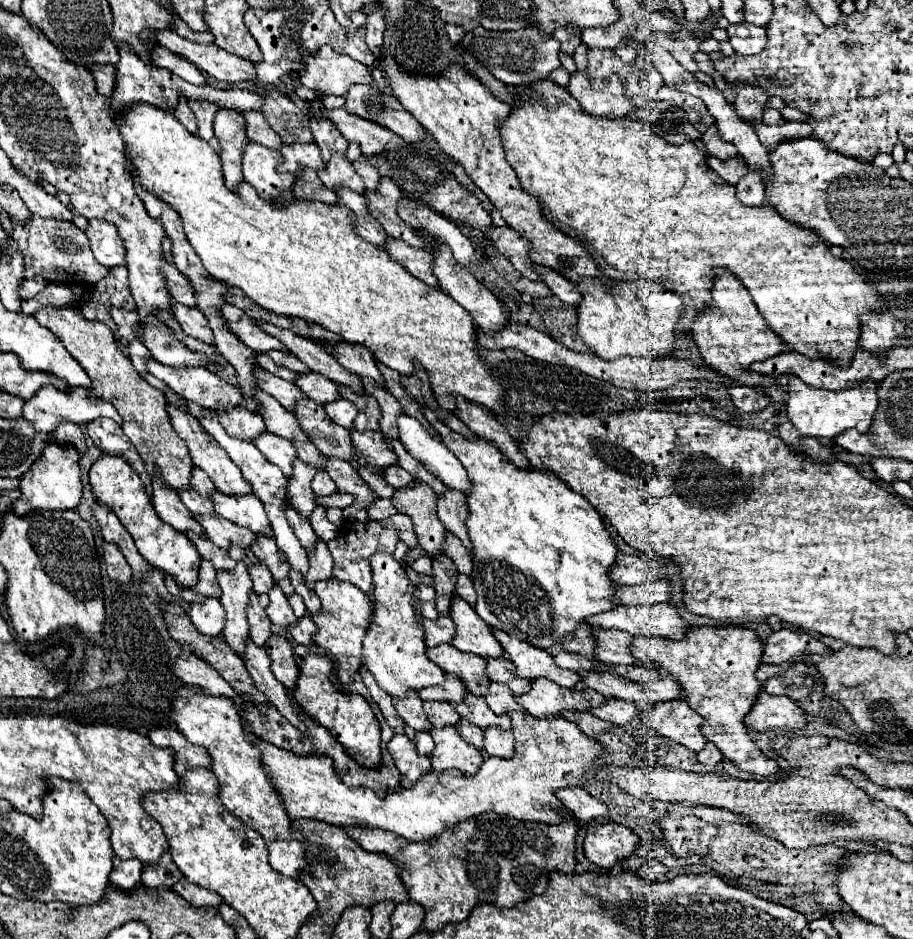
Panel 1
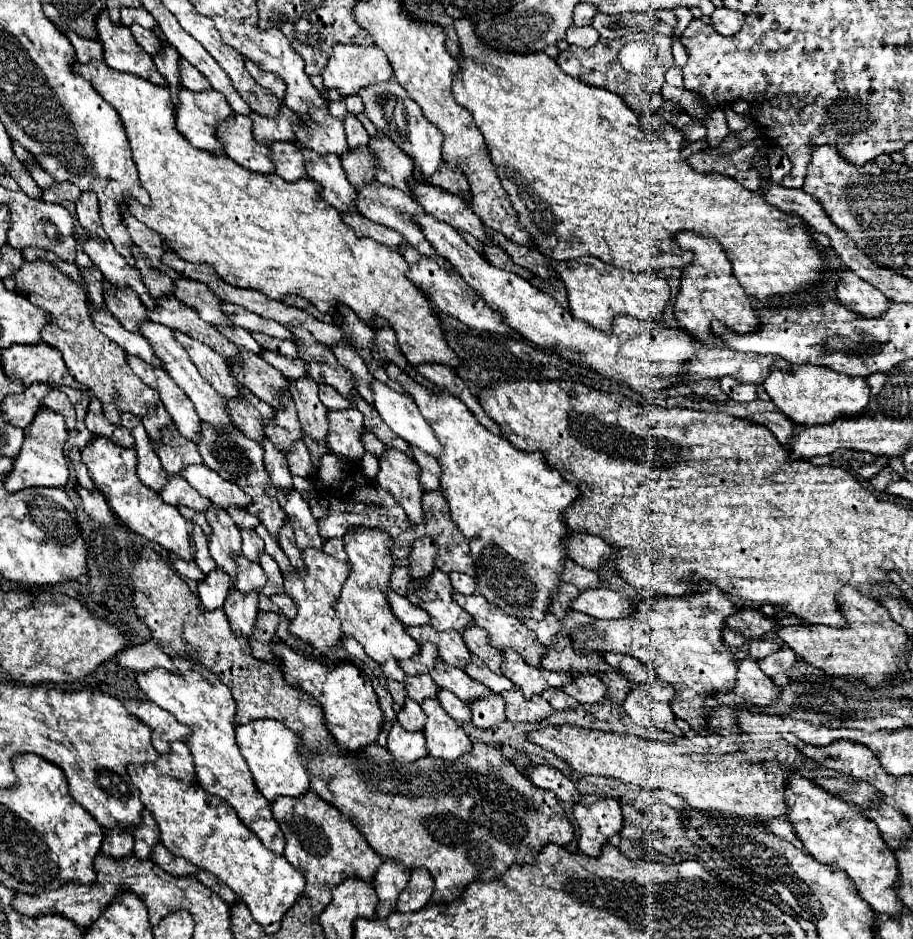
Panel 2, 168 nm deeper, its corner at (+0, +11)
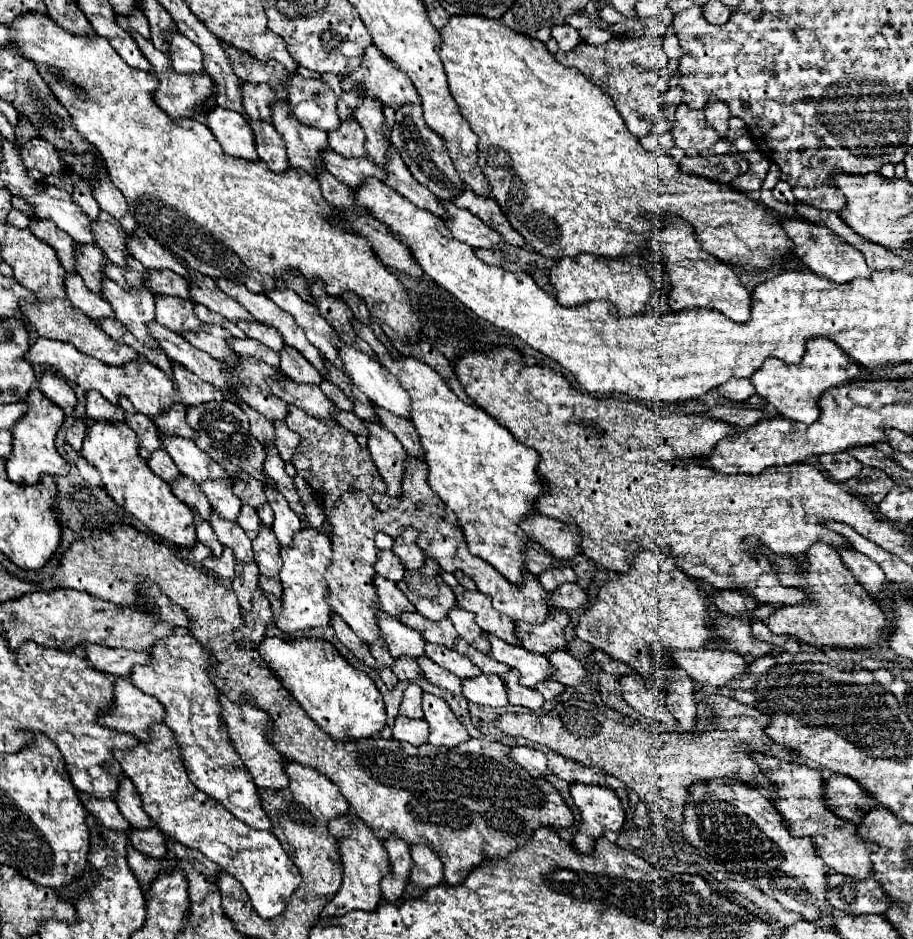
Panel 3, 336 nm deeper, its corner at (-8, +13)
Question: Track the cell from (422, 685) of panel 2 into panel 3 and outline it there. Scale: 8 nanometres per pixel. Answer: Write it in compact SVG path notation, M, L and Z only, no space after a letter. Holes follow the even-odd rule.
M398 657L394 659L392 671L396 673L398 679L408 679L408 681L416 681L422 677L422 669L418 667L414 657Z

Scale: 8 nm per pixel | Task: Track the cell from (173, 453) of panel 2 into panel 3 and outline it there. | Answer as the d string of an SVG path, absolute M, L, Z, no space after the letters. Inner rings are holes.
M170 405L168 409L164 409L162 413L158 413L154 419L156 427L162 431L162 433L176 433L180 437L186 437L186 439L192 439L196 441L196 433L192 431L192 427L186 423L186 407L184 405Z

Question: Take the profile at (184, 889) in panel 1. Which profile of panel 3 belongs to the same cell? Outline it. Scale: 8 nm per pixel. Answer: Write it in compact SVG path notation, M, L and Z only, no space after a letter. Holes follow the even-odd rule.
M130 827L126 833L128 833L132 847L136 851L140 851L142 855L152 857L152 859L164 859L166 857L166 839L158 827L150 827L150 829Z

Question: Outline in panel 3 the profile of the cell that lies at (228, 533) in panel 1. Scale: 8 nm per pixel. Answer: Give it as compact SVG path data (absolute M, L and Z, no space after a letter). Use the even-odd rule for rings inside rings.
M164 449L154 451L154 455L150 455L150 459L148 459L148 465L150 465L150 469L152 469L160 479L164 479L166 483L172 483L172 479L176 479L178 473L180 473L180 471L174 467L172 459L164 453Z

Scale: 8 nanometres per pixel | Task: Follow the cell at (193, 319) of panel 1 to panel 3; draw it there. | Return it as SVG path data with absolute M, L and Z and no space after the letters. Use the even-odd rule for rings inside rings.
M100 211L98 219L90 223L90 229L94 231L94 239L98 247L106 253L106 257L116 265L124 265L124 255L128 253L124 251L124 237L128 233L120 229L118 221L112 215Z

